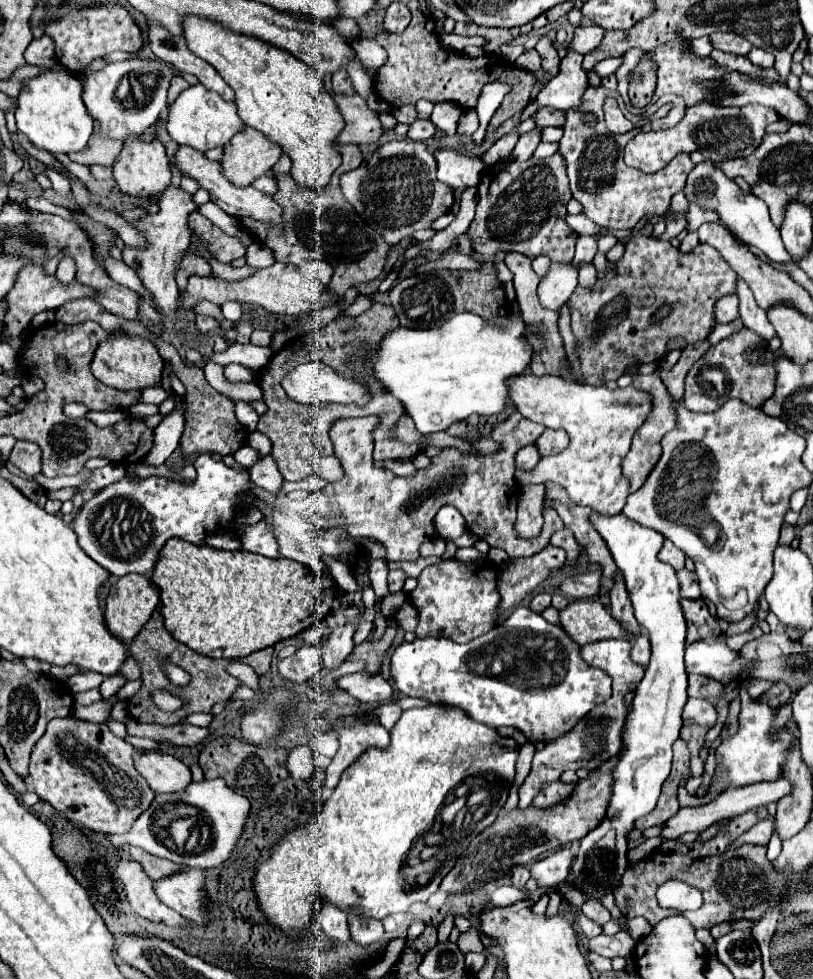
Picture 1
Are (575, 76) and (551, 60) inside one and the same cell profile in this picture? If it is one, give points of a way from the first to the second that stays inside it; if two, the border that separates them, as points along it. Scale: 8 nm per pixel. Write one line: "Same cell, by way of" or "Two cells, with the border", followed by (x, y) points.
Two cells, with the border (545, 83), (549, 82), (553, 77), (555, 77), (555, 75), (557, 75), (557, 73), (559, 73), (561, 59)

